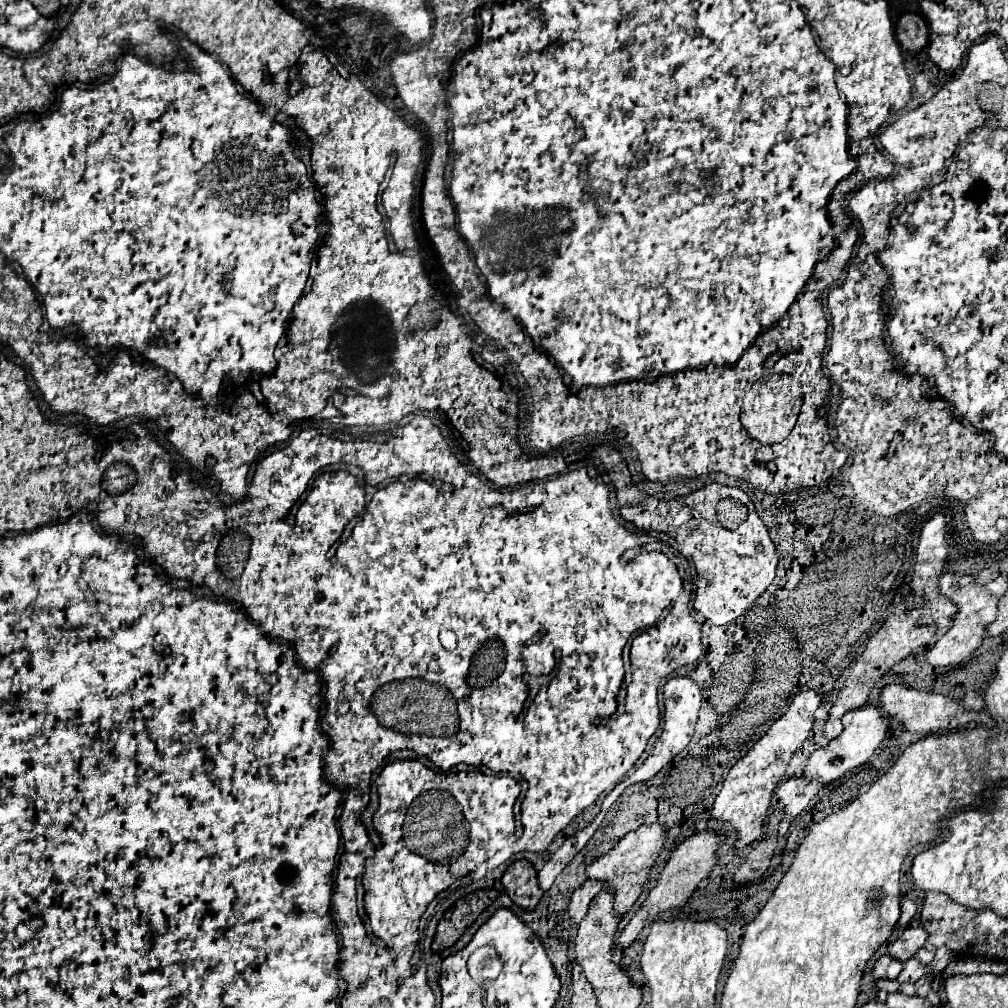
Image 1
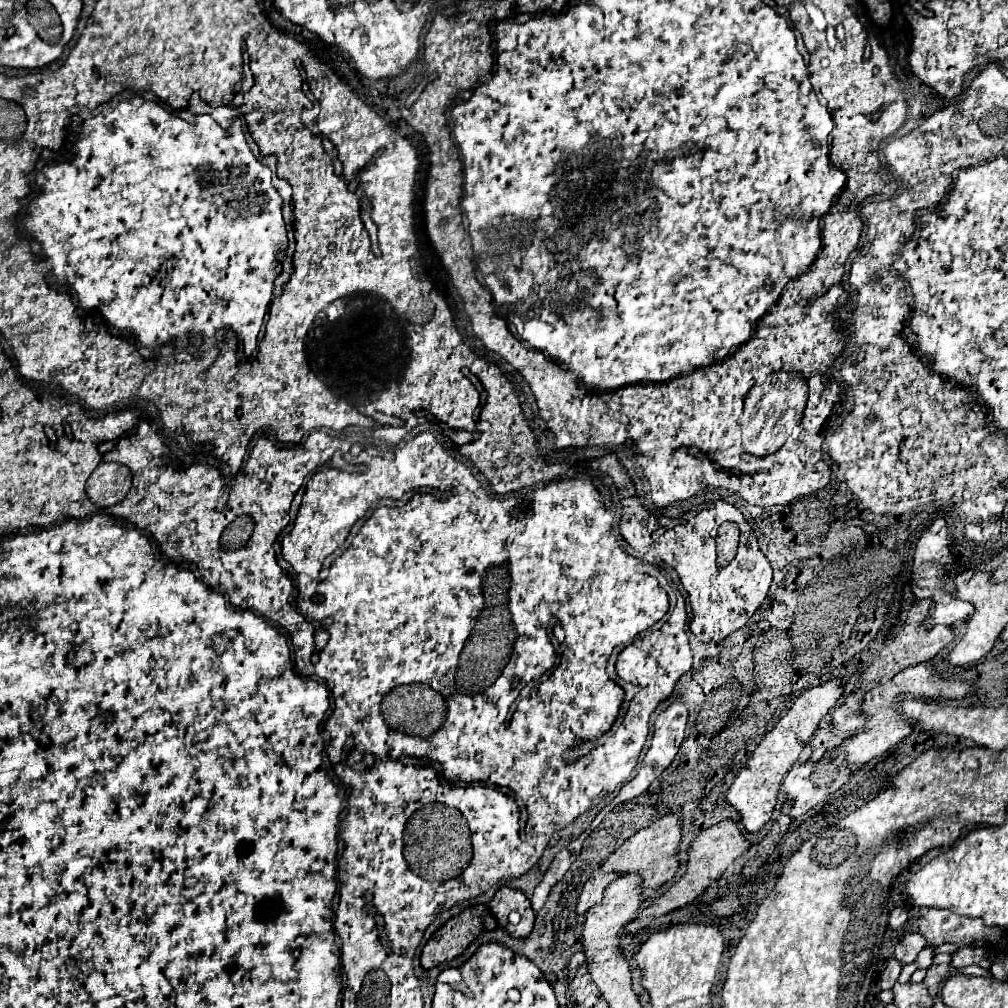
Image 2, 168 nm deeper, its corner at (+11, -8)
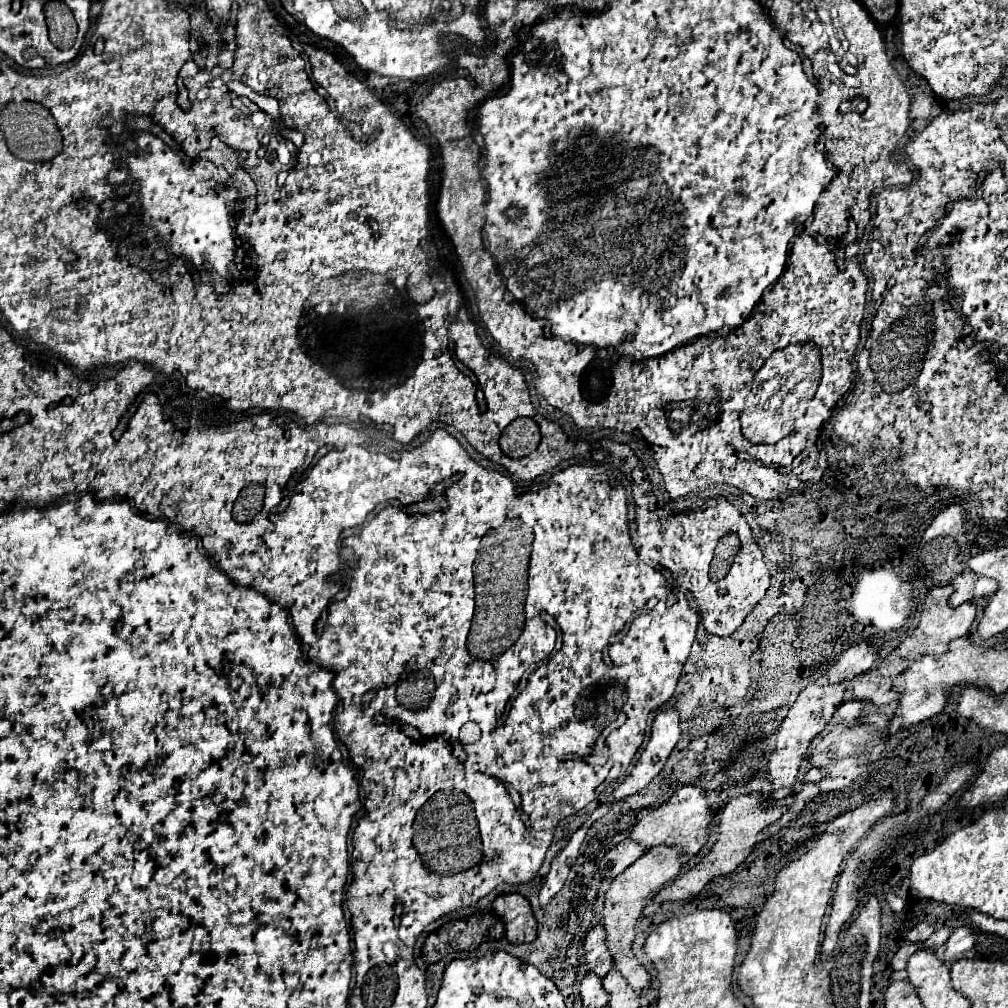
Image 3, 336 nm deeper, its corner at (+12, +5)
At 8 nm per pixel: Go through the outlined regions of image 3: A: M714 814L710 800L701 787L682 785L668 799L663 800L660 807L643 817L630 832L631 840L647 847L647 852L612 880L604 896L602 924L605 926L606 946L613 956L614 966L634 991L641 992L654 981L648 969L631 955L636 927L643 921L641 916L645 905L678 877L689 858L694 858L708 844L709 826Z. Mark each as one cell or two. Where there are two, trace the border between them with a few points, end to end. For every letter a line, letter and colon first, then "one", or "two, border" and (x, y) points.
A: two, border (647, 850), (652, 846), (668, 844), (678, 846), (689, 857)

